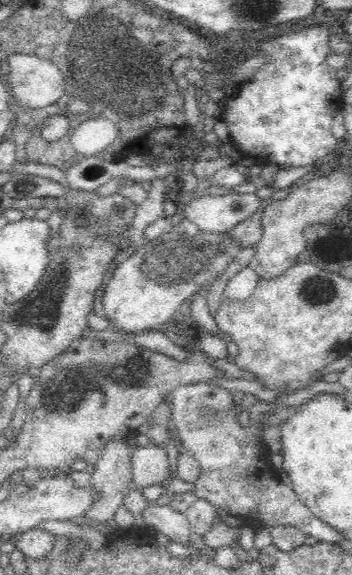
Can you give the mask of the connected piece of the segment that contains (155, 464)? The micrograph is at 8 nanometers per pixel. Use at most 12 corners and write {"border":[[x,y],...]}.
{"border":[[165,446],[133,448],[135,488],[145,492],[169,474]]}

